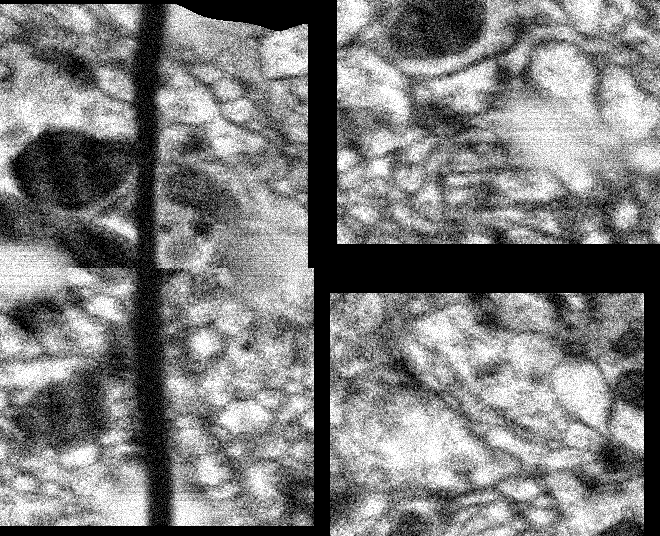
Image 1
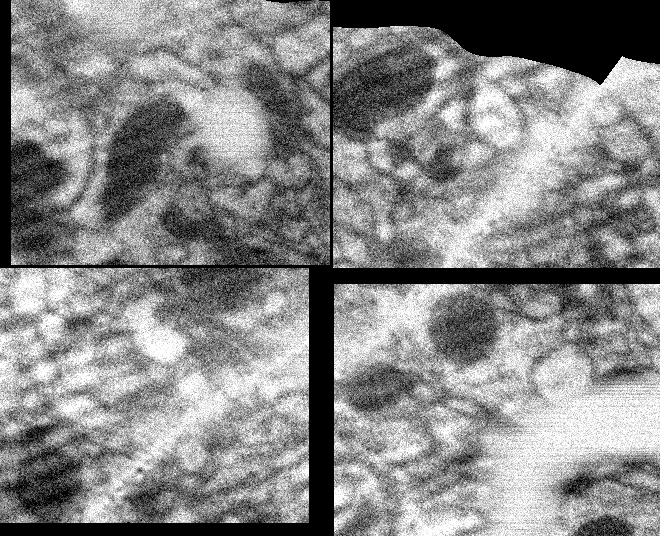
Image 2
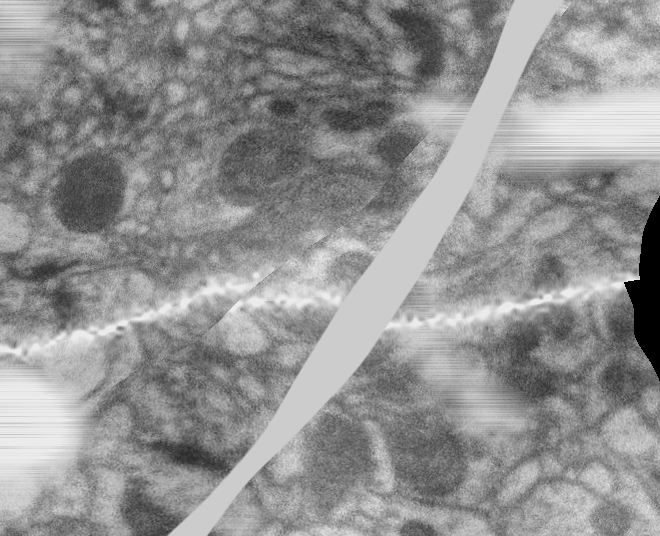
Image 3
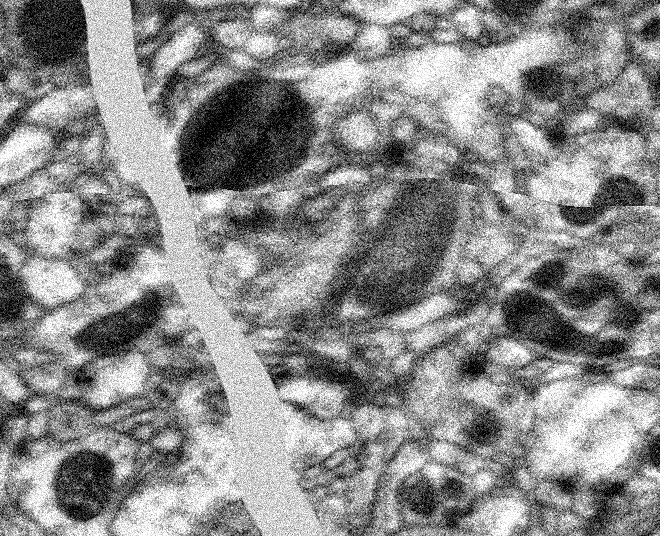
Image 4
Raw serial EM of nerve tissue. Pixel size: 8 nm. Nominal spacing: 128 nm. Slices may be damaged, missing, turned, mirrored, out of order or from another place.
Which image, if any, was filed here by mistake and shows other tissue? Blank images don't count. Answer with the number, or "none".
none

